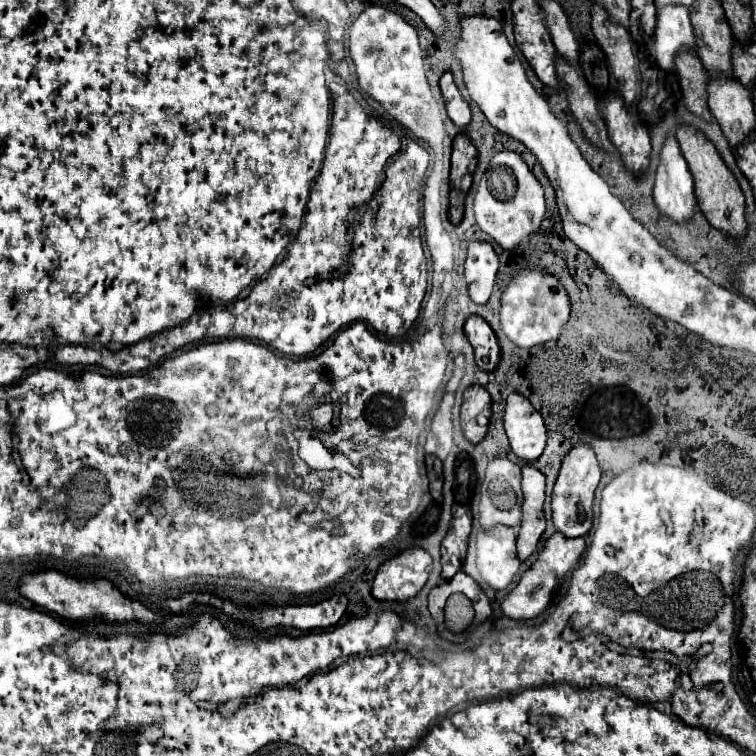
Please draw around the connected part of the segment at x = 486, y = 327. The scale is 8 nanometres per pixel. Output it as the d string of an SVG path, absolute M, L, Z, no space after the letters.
M470 316L466 320L464 332L474 348L474 356L476 356L476 364L490 368L490 366L498 366L500 362L500 346L496 342L494 330L490 328L490 324L480 318L480 316Z

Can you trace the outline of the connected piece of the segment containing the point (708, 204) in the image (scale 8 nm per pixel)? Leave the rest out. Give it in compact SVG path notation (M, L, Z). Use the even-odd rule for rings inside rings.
M680 126L676 134L682 154L688 162L688 168L694 176L694 188L696 188L696 198L698 206L704 212L706 220L716 228L722 230L728 238L732 240L742 240L748 232L748 222L746 222L746 206L744 206L744 194L738 186L738 180L734 174L726 168L724 160L718 156L714 144L704 138L702 132L696 132L690 126Z

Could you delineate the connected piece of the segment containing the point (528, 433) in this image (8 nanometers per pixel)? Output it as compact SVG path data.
M510 394L506 400L504 426L512 452L524 462L534 462L546 446L546 426L542 414L522 396Z

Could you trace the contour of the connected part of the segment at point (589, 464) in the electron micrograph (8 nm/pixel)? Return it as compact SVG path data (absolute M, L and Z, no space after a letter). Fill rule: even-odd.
M586 444L574 446L568 456L562 460L562 468L558 474L558 480L552 490L552 520L558 532L562 532L568 538L578 538L584 536L590 526L592 526L592 502L594 502L594 492L600 482L600 466L594 456L594 450ZM584 512L586 520L578 522L578 514Z

